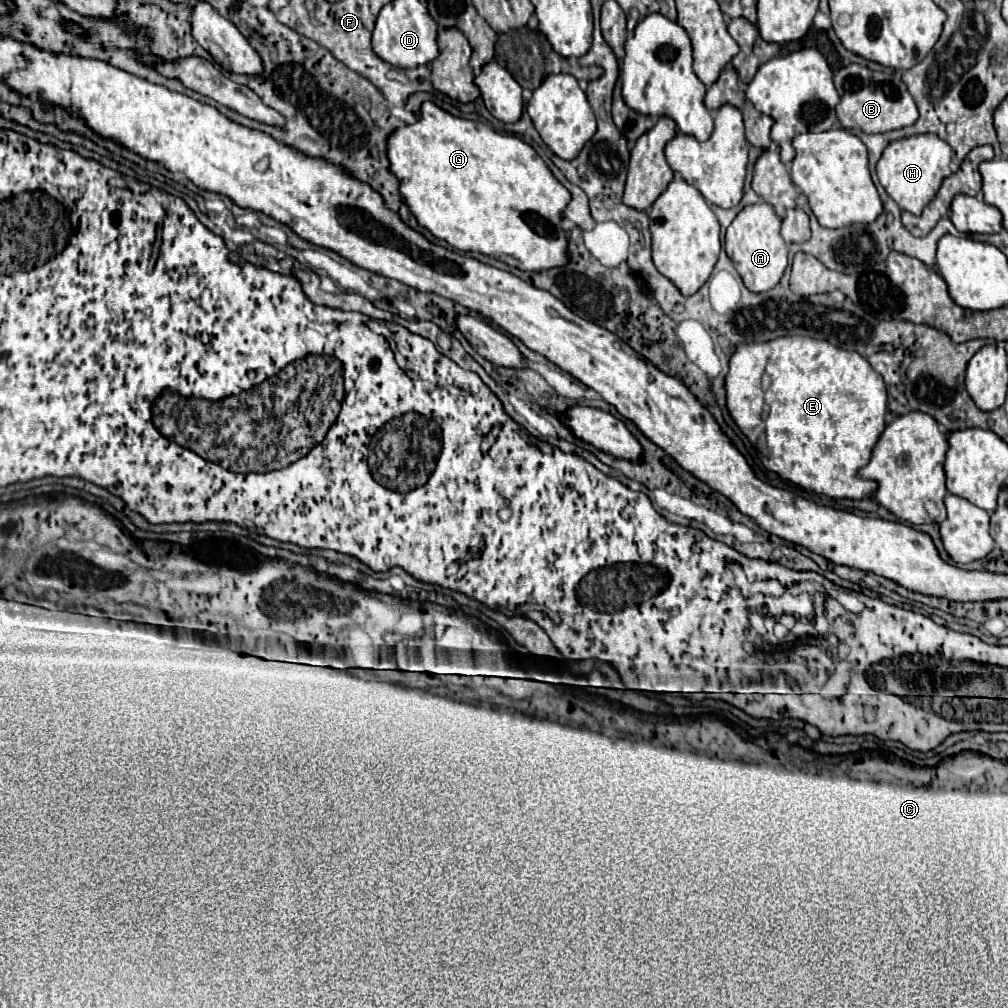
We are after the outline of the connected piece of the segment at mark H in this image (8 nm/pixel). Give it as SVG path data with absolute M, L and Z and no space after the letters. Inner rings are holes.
M913 135L907 139L891 141L879 163L877 163L877 177L887 195L903 209L913 215L919 215L923 207L935 199L935 193L941 187L941 181L952 174L951 147L941 141L937 135Z

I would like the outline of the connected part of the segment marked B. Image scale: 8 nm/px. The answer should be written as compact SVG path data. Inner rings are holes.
M853 63L843 67L835 75L835 89L841 95L841 101L835 111L843 129L859 129L863 133L887 133L887 131L909 127L919 117L915 101L909 95L901 77L899 77L899 95L897 95L893 77L883 73L873 73L867 67Z

